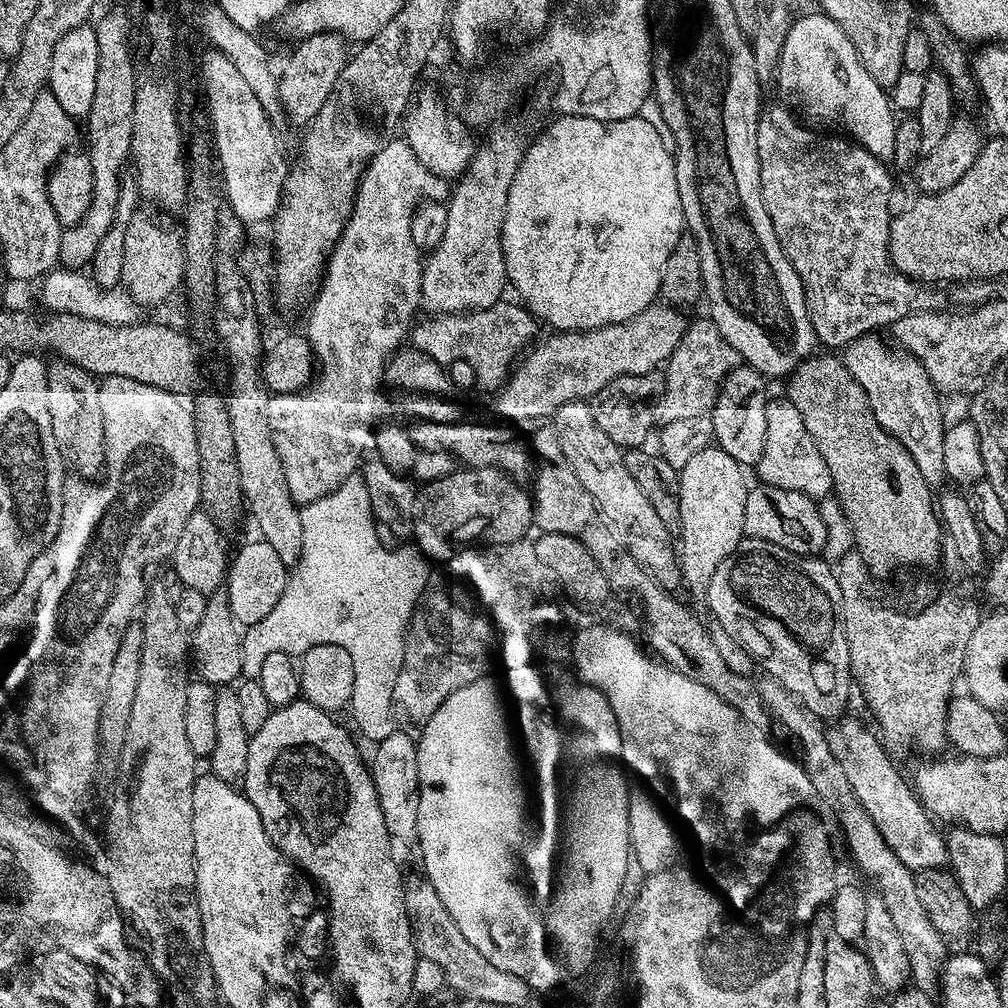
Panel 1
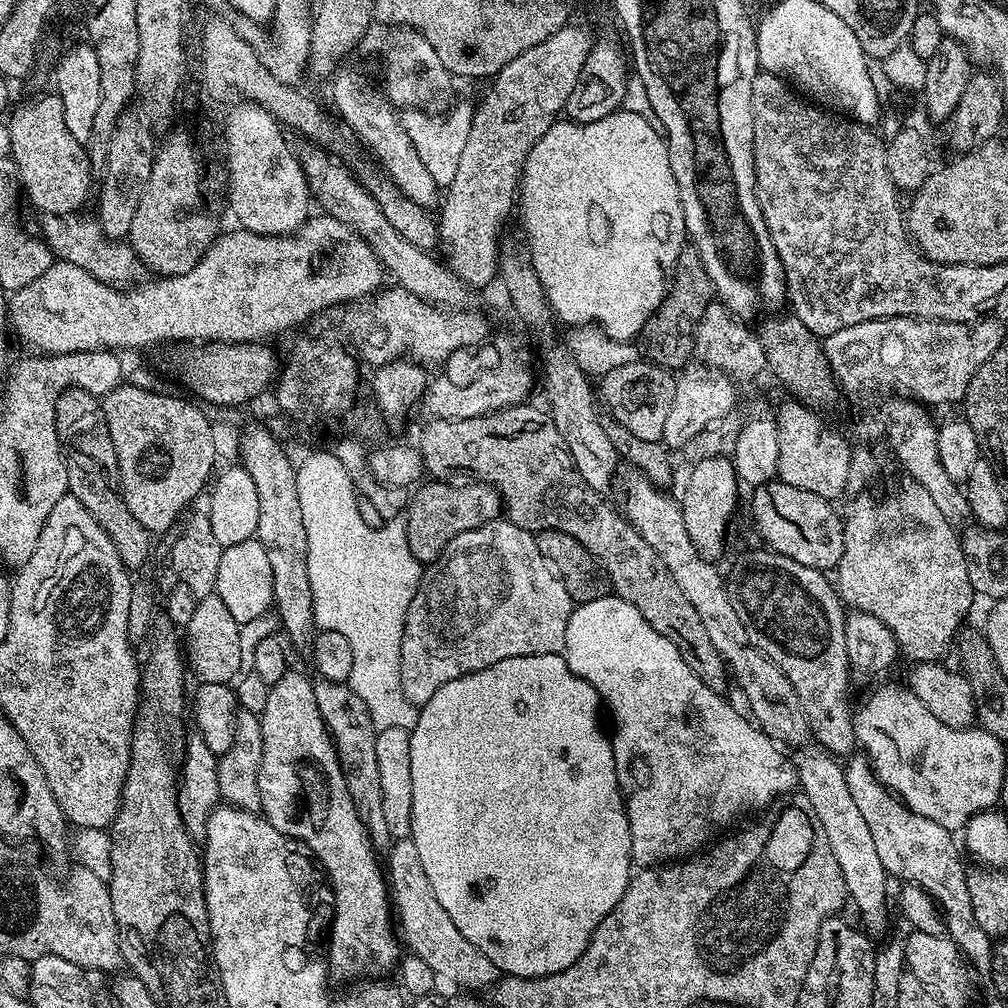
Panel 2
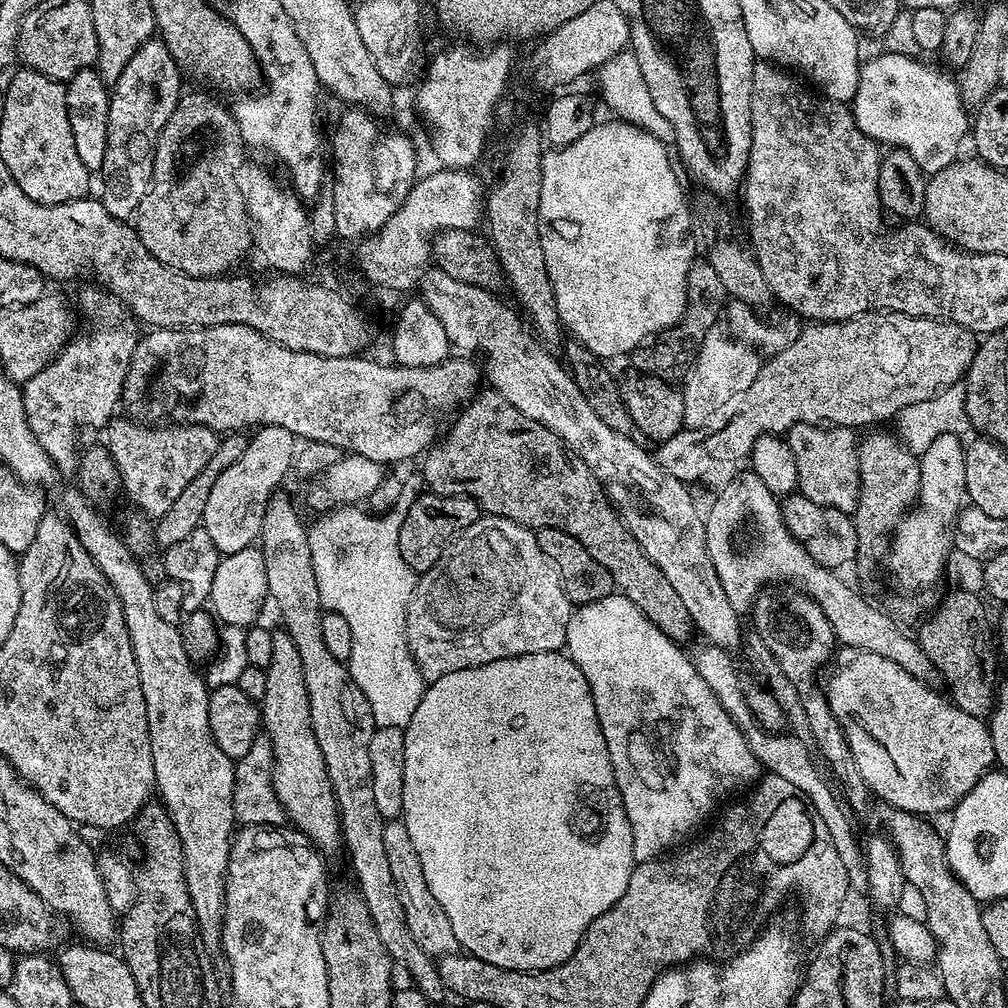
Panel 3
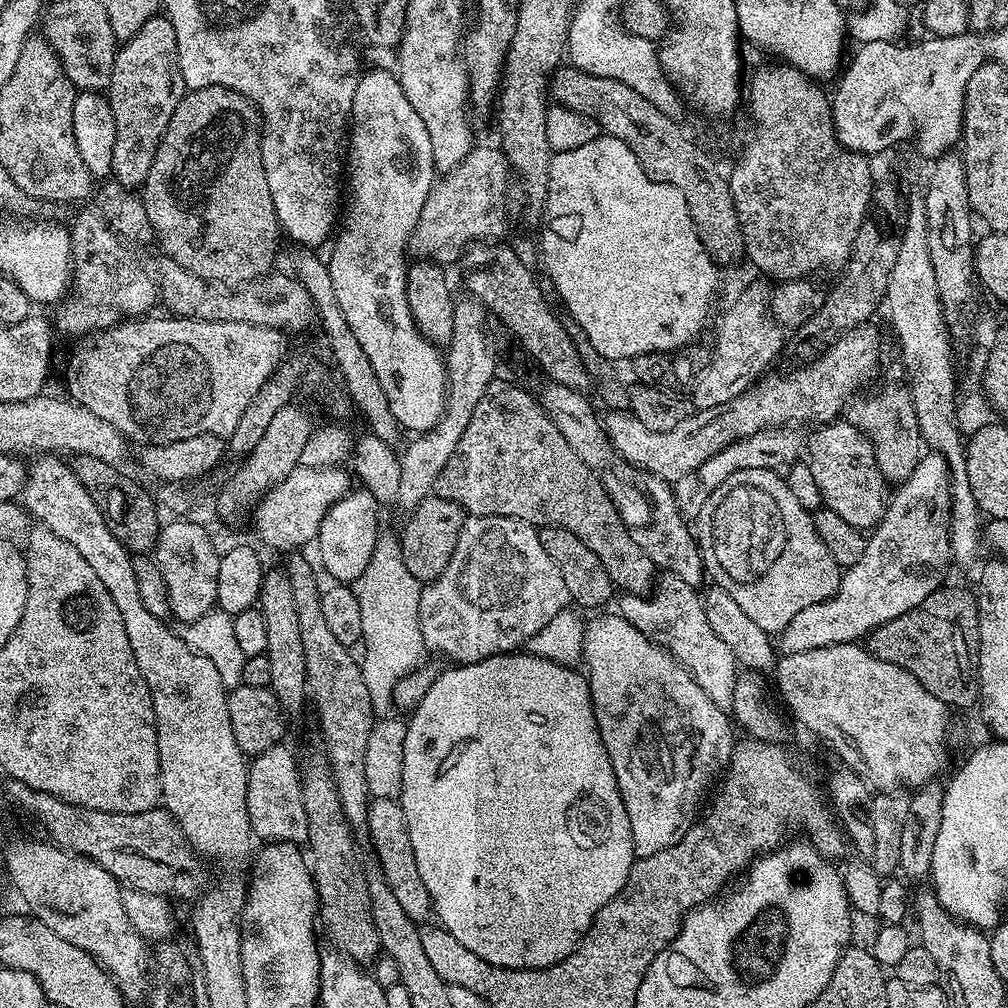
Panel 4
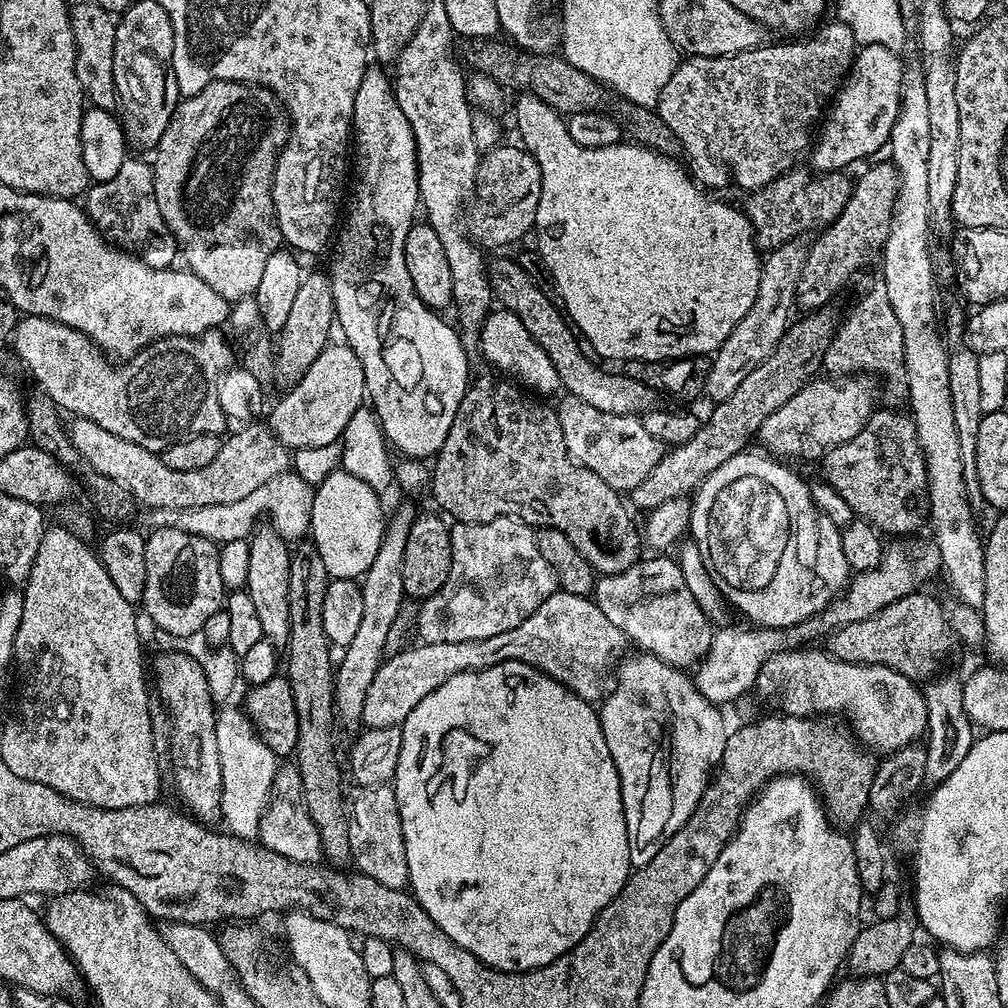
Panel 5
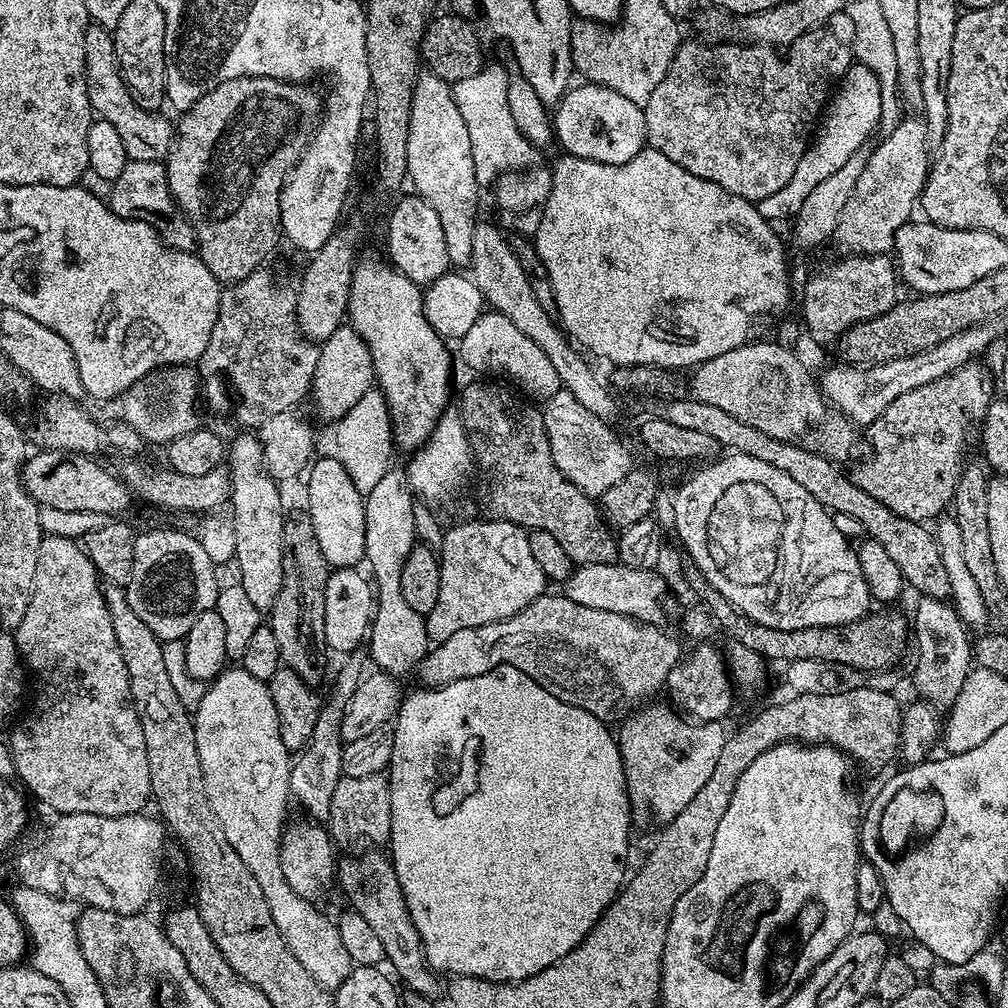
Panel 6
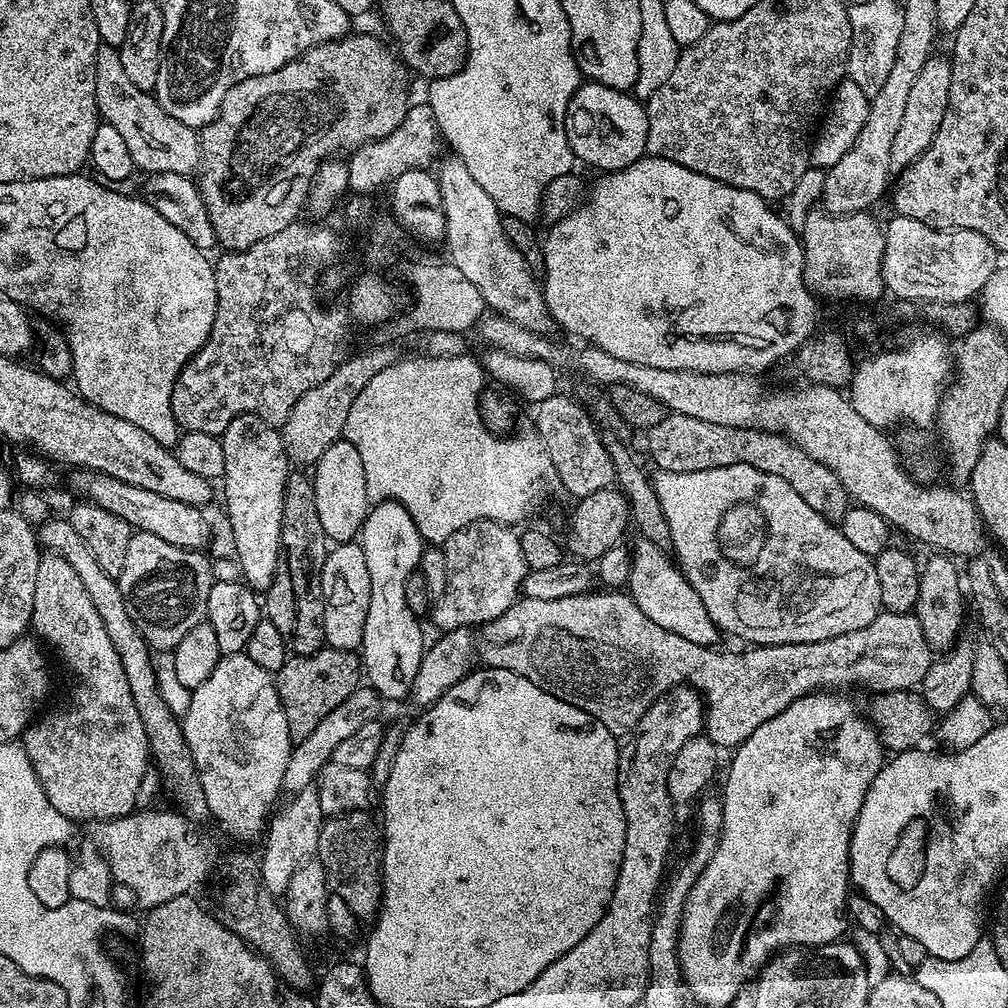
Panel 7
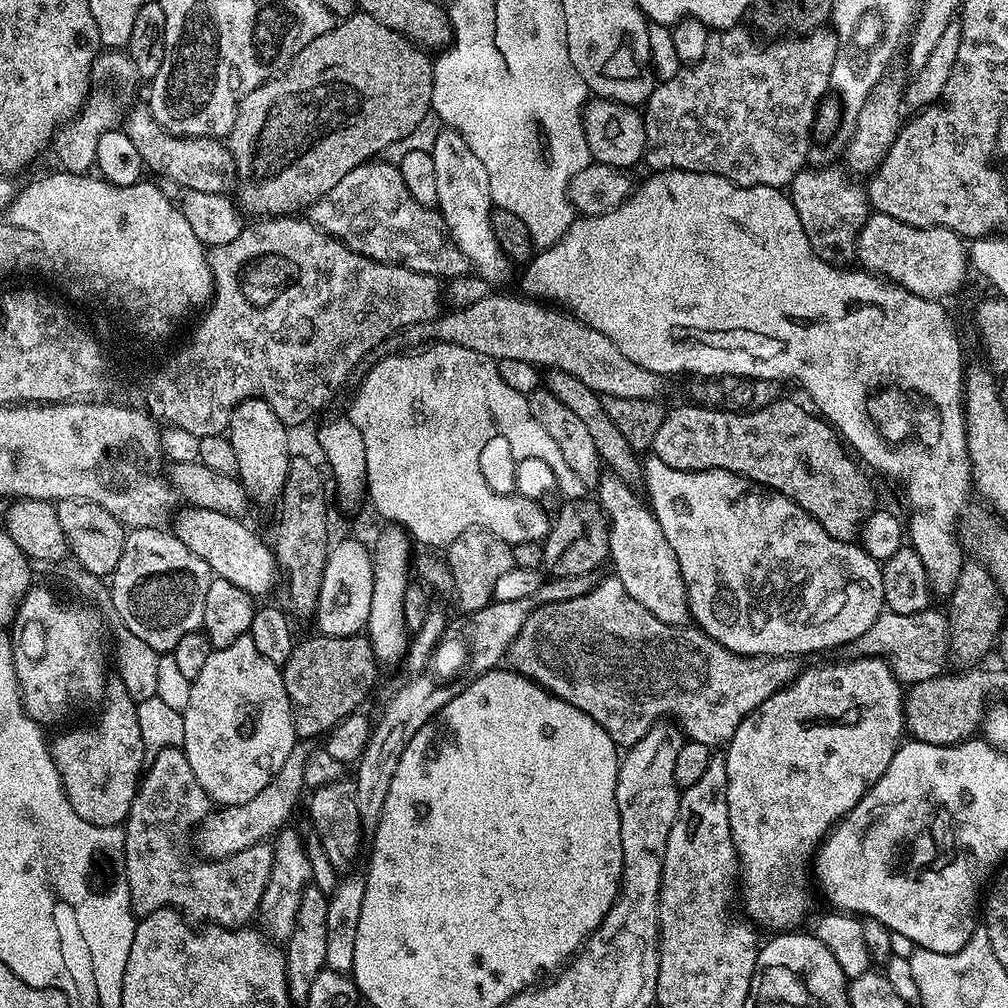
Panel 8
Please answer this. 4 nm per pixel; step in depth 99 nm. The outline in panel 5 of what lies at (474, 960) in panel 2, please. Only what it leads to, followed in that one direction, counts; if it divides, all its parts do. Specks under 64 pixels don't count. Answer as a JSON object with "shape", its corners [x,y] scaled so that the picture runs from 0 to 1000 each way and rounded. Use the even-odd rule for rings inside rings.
{"shape":[[[390,779],[355,780],[351,784],[345,792],[345,826],[350,858],[358,866],[371,871],[381,879],[386,879],[388,882],[402,882],[405,878],[406,859],[392,781]]]}

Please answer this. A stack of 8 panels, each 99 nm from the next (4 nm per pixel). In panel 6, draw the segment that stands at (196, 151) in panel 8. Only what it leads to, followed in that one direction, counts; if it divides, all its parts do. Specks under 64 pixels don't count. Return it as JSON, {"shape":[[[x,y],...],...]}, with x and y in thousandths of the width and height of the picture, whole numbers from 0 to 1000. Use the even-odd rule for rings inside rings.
{"shape":[[[88,23],[85,30],[83,72],[85,73],[85,89],[92,112],[98,118],[109,121],[109,125],[113,125],[113,129],[117,129],[117,134],[121,136],[121,145],[125,145],[128,159],[162,160],[171,147],[172,120],[169,121],[165,116],[158,115],[160,113],[158,110],[142,107],[137,105],[137,101],[133,101],[119,72],[119,63],[111,41],[111,32],[99,24]]]}

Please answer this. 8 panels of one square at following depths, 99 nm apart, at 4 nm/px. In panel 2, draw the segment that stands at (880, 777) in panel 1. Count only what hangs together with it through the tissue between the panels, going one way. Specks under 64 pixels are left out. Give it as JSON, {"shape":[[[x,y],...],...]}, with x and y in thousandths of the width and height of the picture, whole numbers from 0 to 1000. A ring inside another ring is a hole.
{"shape":[[[846,748],[840,751],[836,763],[839,779],[843,782],[844,791],[852,801],[852,806],[863,819],[868,842],[871,843],[880,868],[885,871],[890,869],[897,877],[915,879],[937,911],[939,930],[953,941],[960,956],[968,962],[980,962],[986,933],[966,912],[966,899],[962,899],[960,865],[952,854],[953,842],[950,840],[949,830],[947,833],[944,830],[947,828],[941,822],[931,819],[931,815],[923,815],[923,812],[907,808],[907,804],[900,802],[886,786],[882,786],[881,781],[869,770],[860,750]]]}

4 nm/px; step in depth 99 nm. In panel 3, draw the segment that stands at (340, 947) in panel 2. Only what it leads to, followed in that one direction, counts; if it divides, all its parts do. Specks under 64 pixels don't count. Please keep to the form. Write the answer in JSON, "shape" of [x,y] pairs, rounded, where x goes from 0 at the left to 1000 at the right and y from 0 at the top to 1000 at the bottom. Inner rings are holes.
{"shape":[[[271,626],[270,632],[272,649],[268,649],[268,661],[264,664],[264,688],[260,695],[260,722],[270,733],[272,740],[270,779],[276,788],[278,799],[282,802],[283,811],[289,814],[294,824],[301,825],[314,842],[322,846],[329,845],[339,837],[337,809],[331,784],[327,780],[327,768],[323,768],[323,756],[319,752],[319,744],[315,744],[315,732],[312,732],[312,720],[308,716],[308,692],[304,688],[300,653],[296,649],[296,641],[292,641],[292,633],[285,626]]]}

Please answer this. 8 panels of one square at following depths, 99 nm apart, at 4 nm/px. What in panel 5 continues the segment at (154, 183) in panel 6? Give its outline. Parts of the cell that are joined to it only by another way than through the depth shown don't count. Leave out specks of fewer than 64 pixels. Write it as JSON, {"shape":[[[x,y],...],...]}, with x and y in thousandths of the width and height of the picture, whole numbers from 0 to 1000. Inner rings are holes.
{"shape":[[[128,157],[113,177],[92,182],[81,198],[91,223],[98,228],[109,242],[118,244],[122,249],[134,251],[151,266],[165,266],[177,258],[175,237],[165,224],[165,216],[157,208],[153,192],[151,164],[145,158]]]}

